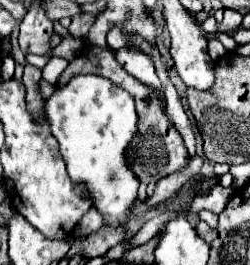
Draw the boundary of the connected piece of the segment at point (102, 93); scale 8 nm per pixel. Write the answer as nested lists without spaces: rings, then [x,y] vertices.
[[[83,74],[67,86],[55,88],[55,94],[45,100],[45,112],[71,180],[85,184],[93,206],[103,216],[129,218],[139,188],[137,176],[125,162],[125,148],[137,134],[137,112],[129,92],[101,76]]]

